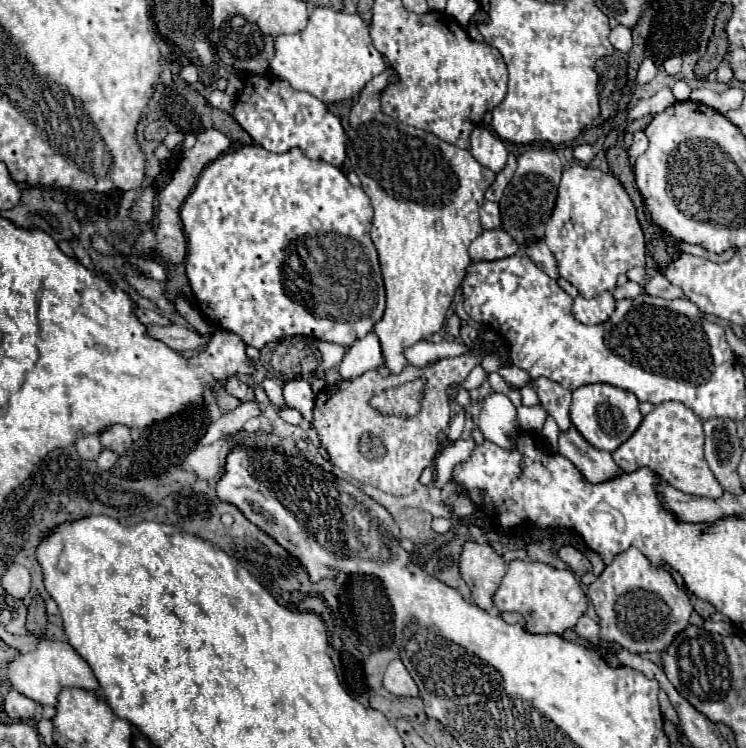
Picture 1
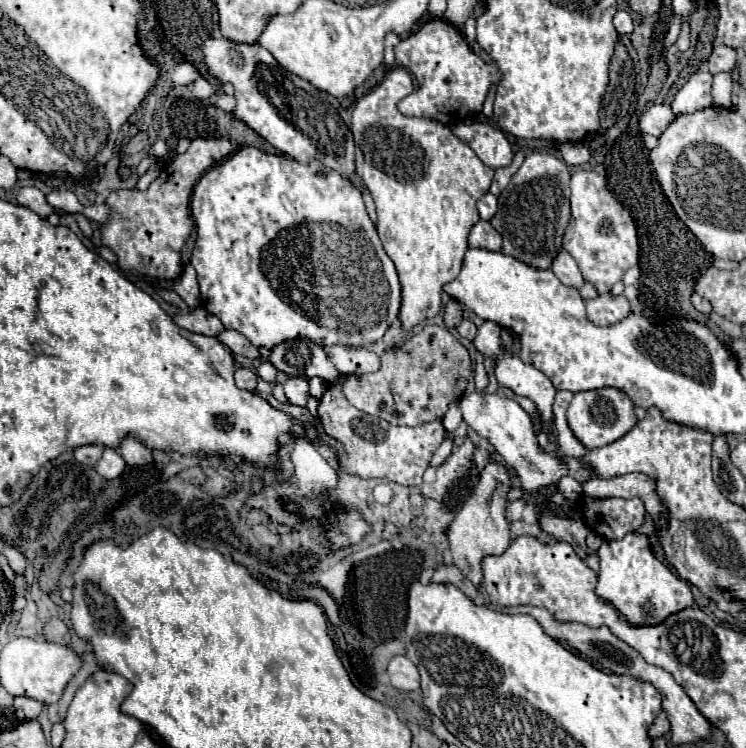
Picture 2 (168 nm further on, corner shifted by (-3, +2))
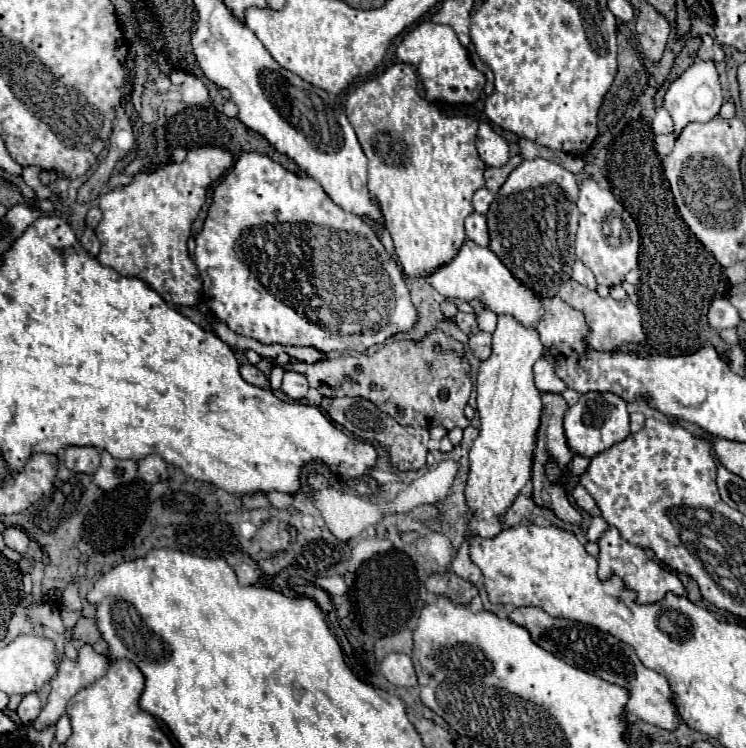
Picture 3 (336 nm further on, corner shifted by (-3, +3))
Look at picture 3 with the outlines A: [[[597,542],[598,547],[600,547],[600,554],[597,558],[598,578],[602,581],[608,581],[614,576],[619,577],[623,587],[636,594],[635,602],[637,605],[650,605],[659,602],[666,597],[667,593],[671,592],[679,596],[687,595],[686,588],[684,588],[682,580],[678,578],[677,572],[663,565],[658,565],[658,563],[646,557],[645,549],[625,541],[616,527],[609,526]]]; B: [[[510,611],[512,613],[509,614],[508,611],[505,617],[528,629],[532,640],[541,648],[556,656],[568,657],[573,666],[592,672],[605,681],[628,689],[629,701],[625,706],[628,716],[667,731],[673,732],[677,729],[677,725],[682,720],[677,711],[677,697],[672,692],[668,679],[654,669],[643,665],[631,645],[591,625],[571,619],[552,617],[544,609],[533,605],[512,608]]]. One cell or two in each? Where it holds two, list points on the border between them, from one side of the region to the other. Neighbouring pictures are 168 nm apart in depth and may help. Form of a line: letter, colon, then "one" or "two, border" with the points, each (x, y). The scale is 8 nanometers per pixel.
A: one
B: one

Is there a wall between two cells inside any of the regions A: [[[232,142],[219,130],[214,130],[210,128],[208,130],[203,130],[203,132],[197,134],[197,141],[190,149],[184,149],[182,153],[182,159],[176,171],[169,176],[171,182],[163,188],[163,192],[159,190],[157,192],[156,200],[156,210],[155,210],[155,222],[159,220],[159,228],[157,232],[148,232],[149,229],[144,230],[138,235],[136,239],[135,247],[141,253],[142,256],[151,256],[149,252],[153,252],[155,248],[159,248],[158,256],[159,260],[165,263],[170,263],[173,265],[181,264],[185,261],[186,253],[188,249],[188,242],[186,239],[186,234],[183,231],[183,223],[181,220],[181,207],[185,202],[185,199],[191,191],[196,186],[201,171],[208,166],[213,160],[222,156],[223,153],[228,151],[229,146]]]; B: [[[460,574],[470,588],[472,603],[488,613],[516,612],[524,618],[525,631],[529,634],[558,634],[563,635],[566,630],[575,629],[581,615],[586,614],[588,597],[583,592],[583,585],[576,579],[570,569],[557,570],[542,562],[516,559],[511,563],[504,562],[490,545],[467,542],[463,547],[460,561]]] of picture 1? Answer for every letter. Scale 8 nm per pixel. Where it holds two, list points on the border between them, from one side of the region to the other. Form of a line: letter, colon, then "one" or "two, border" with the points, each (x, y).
A: one
B: two, border (507, 564), (498, 588), (492, 597), (495, 609)

